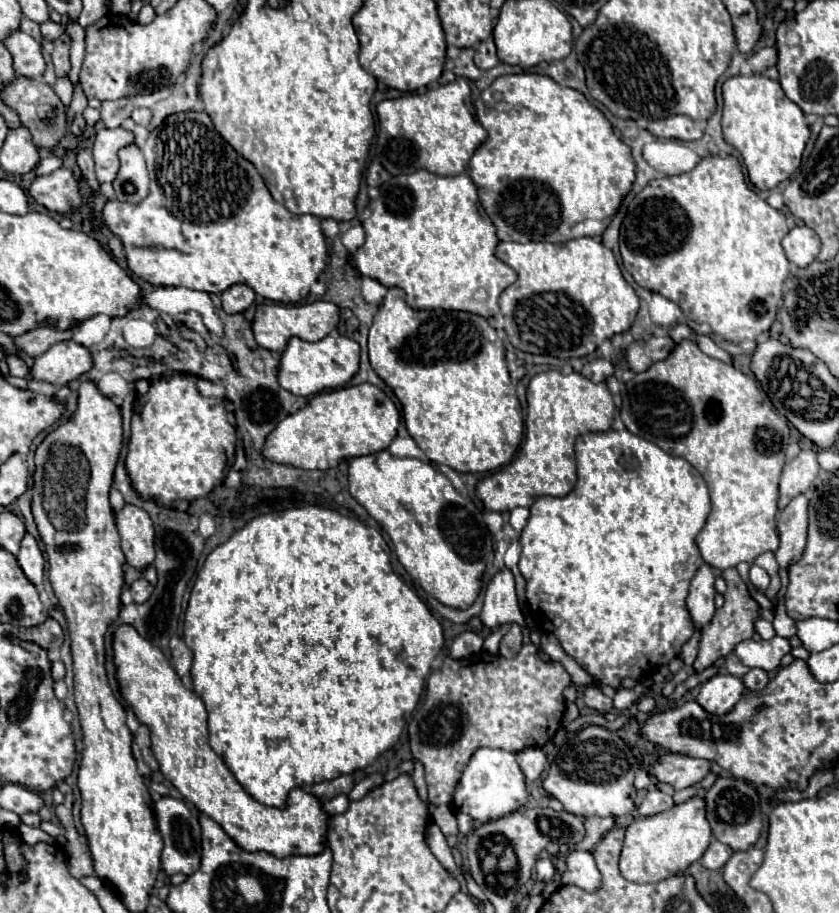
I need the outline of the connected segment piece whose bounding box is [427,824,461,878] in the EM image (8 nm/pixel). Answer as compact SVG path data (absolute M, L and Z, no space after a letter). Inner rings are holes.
M429 824L429 826L427 826L427 844L429 844L431 852L435 854L435 858L441 862L441 866L443 866L445 870L449 870L449 874L453 874L453 876L457 878L461 870L457 868L457 864L455 864L455 860L453 860L453 854L451 854L451 848L449 848L449 844L445 842L445 836L443 836L443 832L439 830L437 824Z

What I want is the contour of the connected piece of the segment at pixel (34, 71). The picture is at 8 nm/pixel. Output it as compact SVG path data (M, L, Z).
M17 30L9 38L3 40L7 50L13 56L13 66L19 76L25 78L41 78L45 74L45 58L39 42L35 42L29 34Z

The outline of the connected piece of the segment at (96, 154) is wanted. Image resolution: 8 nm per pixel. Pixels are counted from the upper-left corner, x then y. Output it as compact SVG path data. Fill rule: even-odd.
M101 128L93 140L93 160L99 182L113 182L119 170L117 150L135 144L135 134L123 128Z

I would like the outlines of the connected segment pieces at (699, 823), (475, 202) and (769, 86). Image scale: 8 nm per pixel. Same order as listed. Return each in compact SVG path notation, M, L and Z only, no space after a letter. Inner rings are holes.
M693 796L661 814L633 820L625 830L619 870L629 882L659 882L671 874L685 872L691 862L703 856L711 840L713 832L705 818L705 800Z
M417 170L413 174L399 174L399 176L393 176L389 182L385 182L381 188L379 188L381 196L377 200L371 200L369 208L373 210L371 216L367 220L363 220L363 228L365 228L365 244L361 250L357 250L353 254L353 262L357 266L357 270L361 272L361 276L369 276L369 278L375 278L379 280L383 286L391 288L391 286L397 286L397 288L403 288L405 294L407 294L407 304L417 308L417 310L463 310L463 312L471 312L471 314L479 314L483 318L491 318L491 316L497 316L499 312L499 296L501 292L511 286L515 280L517 280L517 272L507 266L505 262L501 262L497 256L495 256L495 248L499 244L499 238L497 238L497 230L491 222L491 218L487 216L485 208L481 206L479 198L477 198L477 186L473 184L473 180L467 176L467 174L459 174L459 176L437 176L437 174L431 174L427 170ZM477 290L485 290L485 300L477 300L475 298L475 292Z
M733 76L723 82L723 138L743 156L749 180L759 190L771 190L787 180L801 164L801 154L811 136L801 108L791 102L781 84L767 76Z

